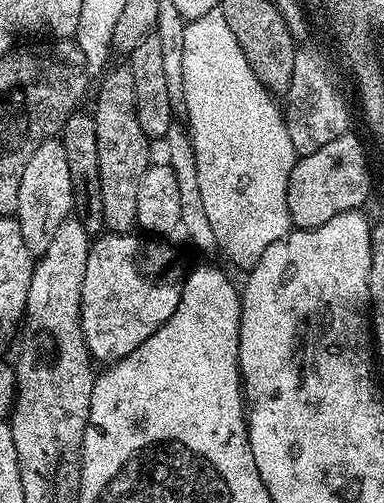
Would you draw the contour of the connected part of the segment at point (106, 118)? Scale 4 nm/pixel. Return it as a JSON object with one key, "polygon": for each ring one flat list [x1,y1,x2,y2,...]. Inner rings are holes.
{"polygon":[[127,63,112,67,113,65,100,79,103,80,100,83,100,94,96,97,96,109,94,108,98,135,98,175,102,187,105,226,113,233,128,233,136,225,138,187,150,164,150,138,144,134,136,118,134,71]]}

